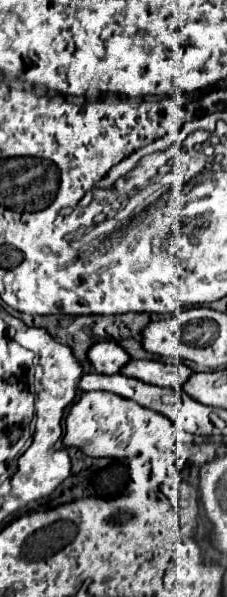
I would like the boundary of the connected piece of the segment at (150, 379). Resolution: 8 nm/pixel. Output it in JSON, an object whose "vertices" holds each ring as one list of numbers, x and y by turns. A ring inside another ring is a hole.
{"vertices":[[129,360,121,368,121,374,155,386,181,388,181,384,189,378,191,368,185,364,167,364,159,360]]}

